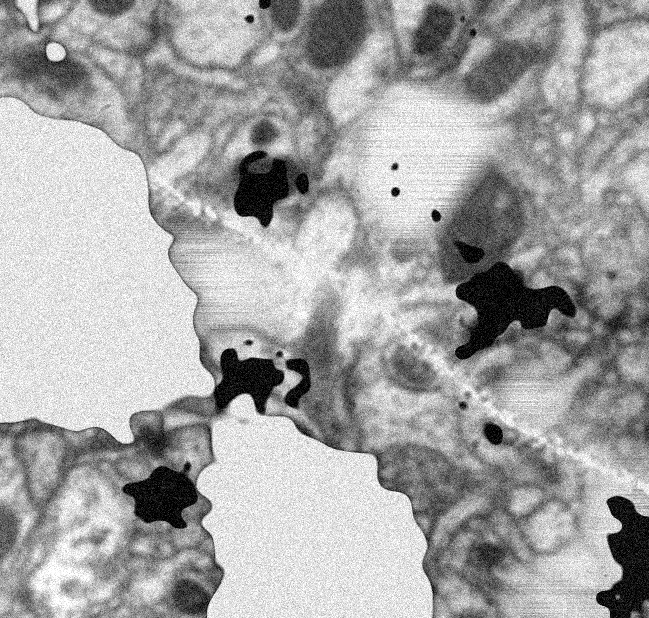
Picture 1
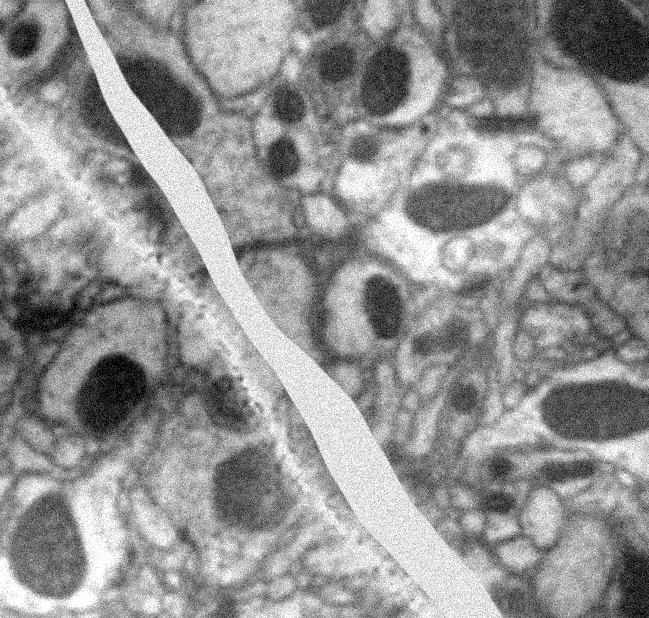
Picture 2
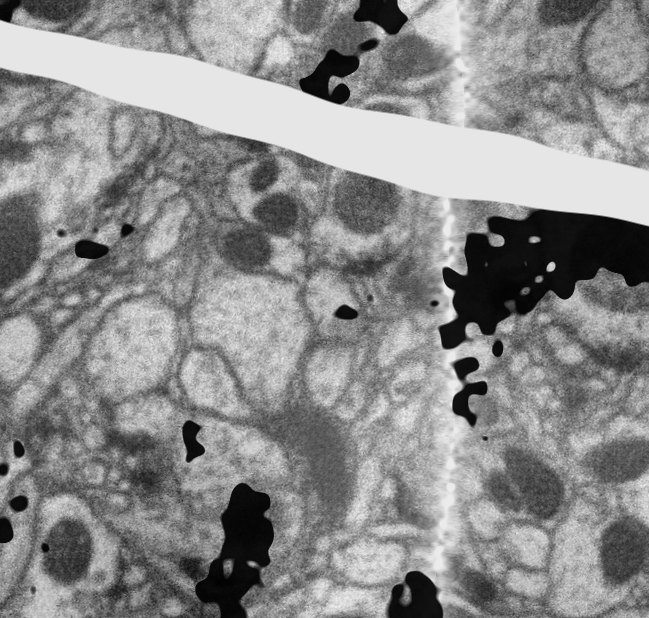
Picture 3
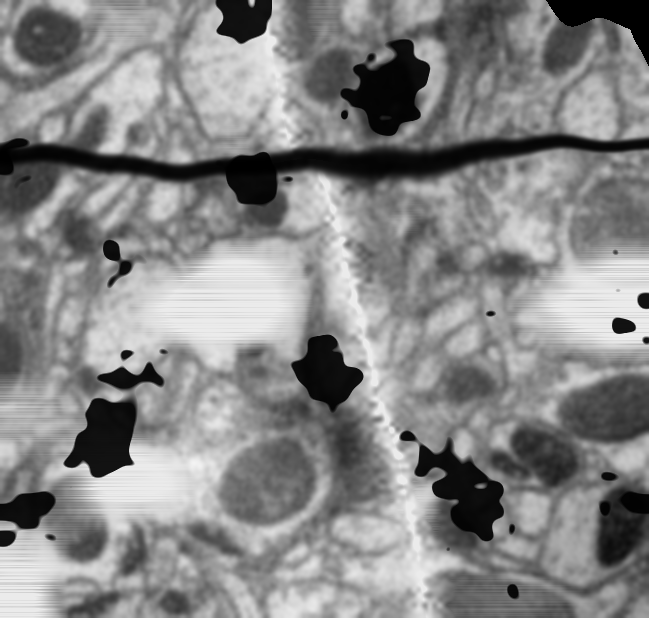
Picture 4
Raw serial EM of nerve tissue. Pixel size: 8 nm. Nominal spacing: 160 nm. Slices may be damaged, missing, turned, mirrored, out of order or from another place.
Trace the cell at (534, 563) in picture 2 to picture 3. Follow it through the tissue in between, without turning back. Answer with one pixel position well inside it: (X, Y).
(534, 585)

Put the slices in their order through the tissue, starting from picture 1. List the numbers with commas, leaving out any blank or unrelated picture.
1, 3, 4, 2

